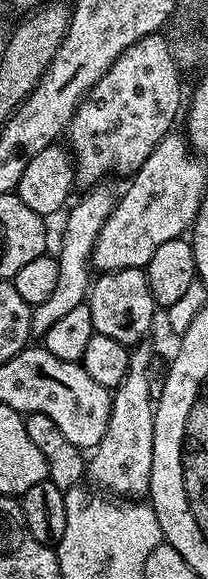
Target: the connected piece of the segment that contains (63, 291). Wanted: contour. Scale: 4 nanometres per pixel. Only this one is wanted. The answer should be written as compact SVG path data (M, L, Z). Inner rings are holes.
M108 184L91 187L80 199L77 197L67 211L69 214L64 222L64 239L60 242L60 254L58 253L58 281L52 295L47 300L42 300L42 304L32 307L33 335L42 336L50 332L50 324L55 324L60 317L67 316L73 308L85 305L94 281L94 267L91 263L94 244L98 240L98 232L102 232L102 224L106 224L118 201L117 195L112 195L111 188L104 185Z

